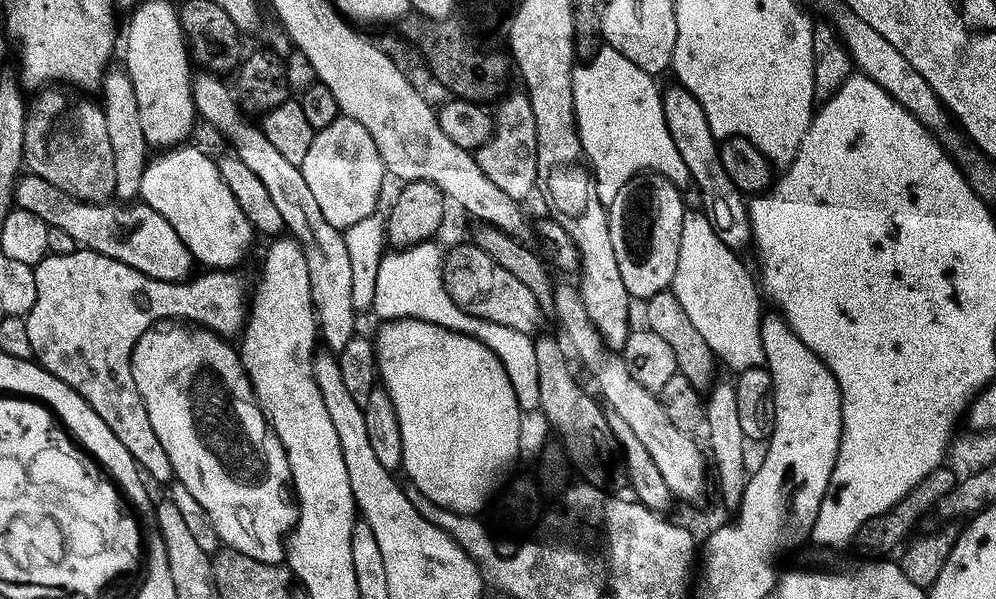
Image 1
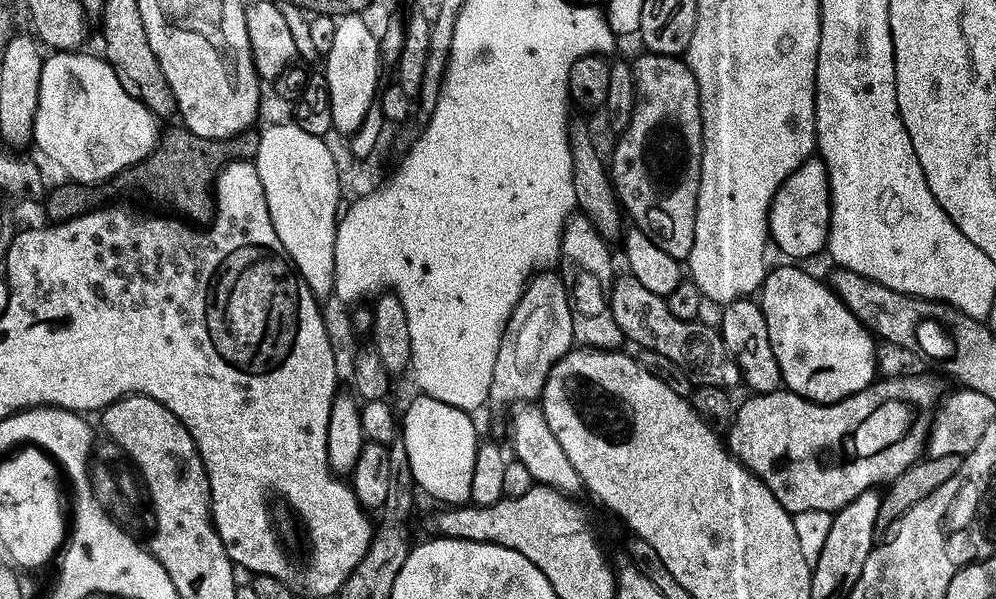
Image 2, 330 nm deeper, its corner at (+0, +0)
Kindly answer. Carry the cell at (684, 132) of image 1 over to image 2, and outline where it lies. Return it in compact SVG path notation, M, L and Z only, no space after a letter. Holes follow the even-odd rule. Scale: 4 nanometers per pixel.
M784 262L781 268L771 269L759 289L758 303L766 314L783 387L819 404L833 404L877 379L877 341L823 279L815 280L800 268Z

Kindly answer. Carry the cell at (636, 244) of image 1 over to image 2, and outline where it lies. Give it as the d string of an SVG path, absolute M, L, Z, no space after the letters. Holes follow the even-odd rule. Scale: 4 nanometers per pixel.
M645 51L636 61L631 61L636 101L633 117L624 132L619 133L616 149L610 156L610 179L623 211L642 234L678 260L687 261L694 246L694 218L698 206L698 186L702 170L704 131L700 113L700 91L694 74L680 56L663 56Z

